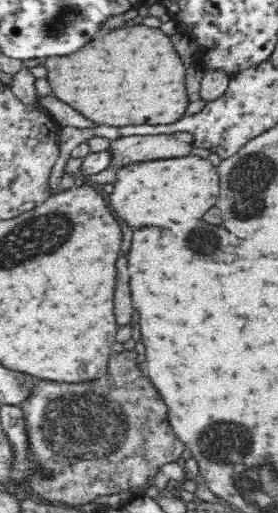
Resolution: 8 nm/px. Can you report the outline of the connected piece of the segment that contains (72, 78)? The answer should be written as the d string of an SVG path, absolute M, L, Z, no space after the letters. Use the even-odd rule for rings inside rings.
M137 21L133 27L123 27L123 29L117 29L117 31L111 31L107 33L105 37L101 37L101 41L91 41L87 43L85 47L81 47L81 51L73 53L73 55L48 57L45 59L45 66L48 70L47 80L51 86L52 95L59 98L65 103L69 103L73 109L79 111L79 113L85 115L87 119L99 123L99 125L115 125L115 127L123 127L123 125L139 125L143 121L147 121L149 125L169 125L169 123L175 123L183 117L187 105L189 105L189 99L187 99L187 91L185 91L185 75L187 75L187 68L181 61L181 57L177 55L175 47L173 47L173 41L167 37L160 28L151 28L148 26L137 25L140 23Z

